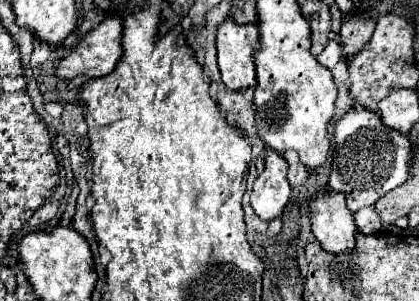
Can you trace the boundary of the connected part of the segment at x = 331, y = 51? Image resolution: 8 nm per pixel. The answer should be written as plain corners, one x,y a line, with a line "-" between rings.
328,41
326,49
324,49
316,59
318,59
318,63
320,63
320,65
324,65
324,67
332,69
332,67
338,63
340,53
342,53
342,47
338,47
338,43
336,43
336,41

